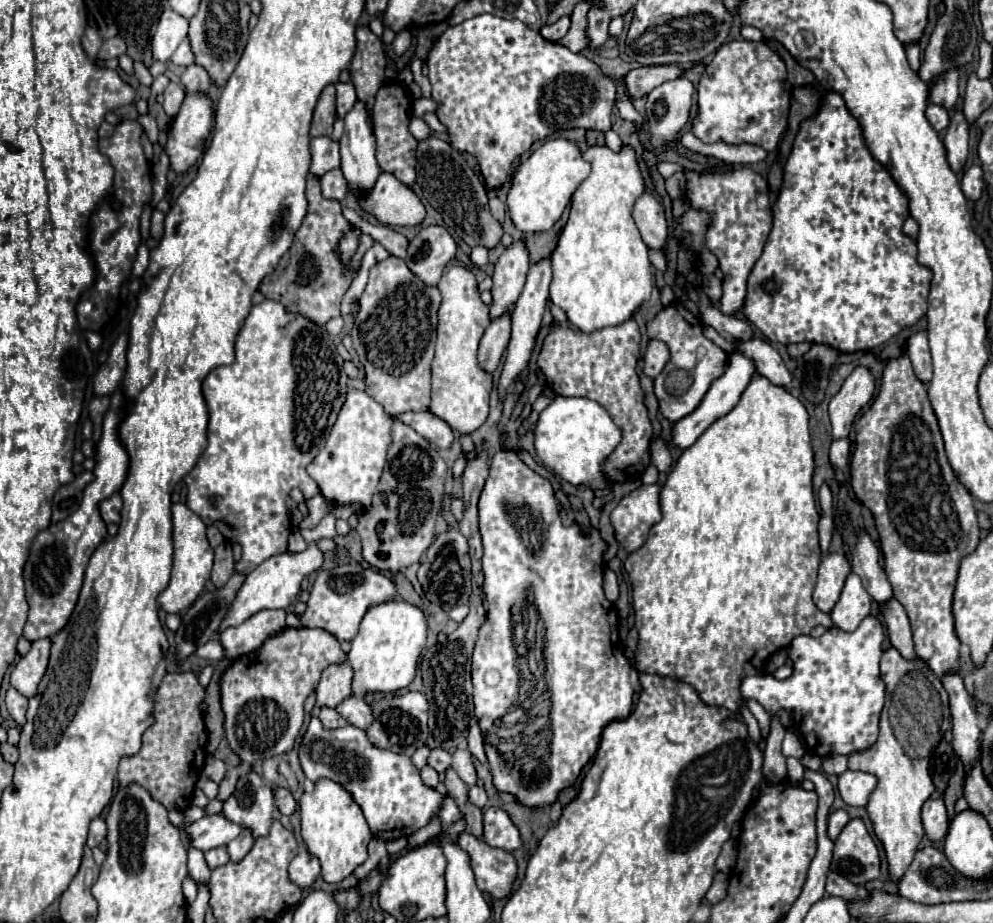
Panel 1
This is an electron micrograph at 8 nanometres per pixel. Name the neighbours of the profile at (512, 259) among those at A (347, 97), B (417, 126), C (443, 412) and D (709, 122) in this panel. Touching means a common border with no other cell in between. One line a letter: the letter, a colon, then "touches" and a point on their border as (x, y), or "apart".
A: apart
B: apart
C: touches (488, 313)
D: apart

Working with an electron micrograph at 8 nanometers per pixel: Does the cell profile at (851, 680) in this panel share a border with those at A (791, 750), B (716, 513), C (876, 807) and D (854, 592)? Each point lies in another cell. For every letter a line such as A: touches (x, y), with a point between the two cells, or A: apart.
A: touches (801, 738)
B: touches (741, 680)
C: touches (879, 717)
D: touches (854, 629)

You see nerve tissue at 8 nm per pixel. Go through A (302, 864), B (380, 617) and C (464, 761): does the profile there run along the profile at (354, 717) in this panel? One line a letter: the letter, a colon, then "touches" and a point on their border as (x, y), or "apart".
A: apart
B: touches (359, 696)
C: apart

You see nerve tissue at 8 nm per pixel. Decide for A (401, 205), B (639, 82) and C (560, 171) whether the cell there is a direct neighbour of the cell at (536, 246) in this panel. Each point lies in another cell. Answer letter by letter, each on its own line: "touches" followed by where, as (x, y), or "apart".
A: apart
B: apart
C: touches (545, 230)

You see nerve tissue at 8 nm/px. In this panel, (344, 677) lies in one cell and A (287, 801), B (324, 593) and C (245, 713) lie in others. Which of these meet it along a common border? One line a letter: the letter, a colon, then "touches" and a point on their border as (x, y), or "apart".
A: apart
B: apart
C: touches (322, 673)

